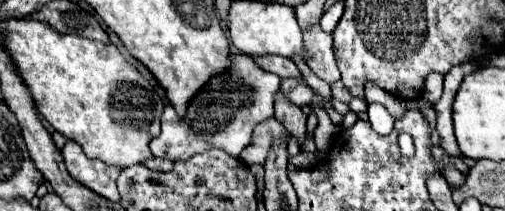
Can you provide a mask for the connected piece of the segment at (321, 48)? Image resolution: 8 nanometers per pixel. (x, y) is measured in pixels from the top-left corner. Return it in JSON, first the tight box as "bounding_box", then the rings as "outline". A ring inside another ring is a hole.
{"bounding_box":[303,25,341,83],"outline":[[[321,25],[307,27],[303,31],[303,49],[305,61],[311,71],[327,83],[335,83],[341,79],[339,67],[333,55],[333,37],[321,29]]]}

